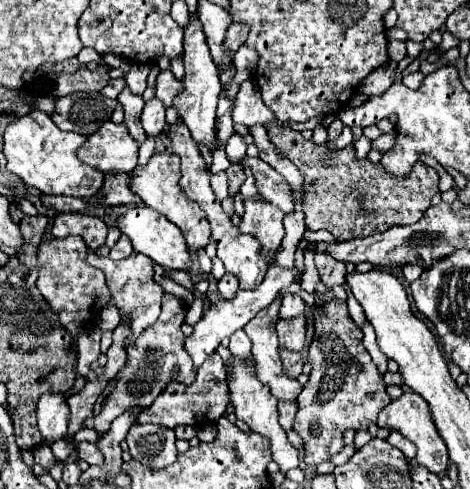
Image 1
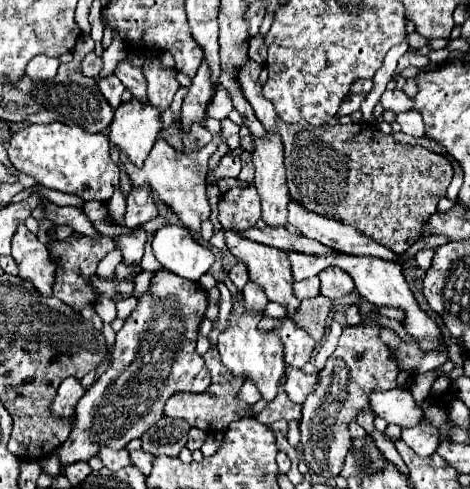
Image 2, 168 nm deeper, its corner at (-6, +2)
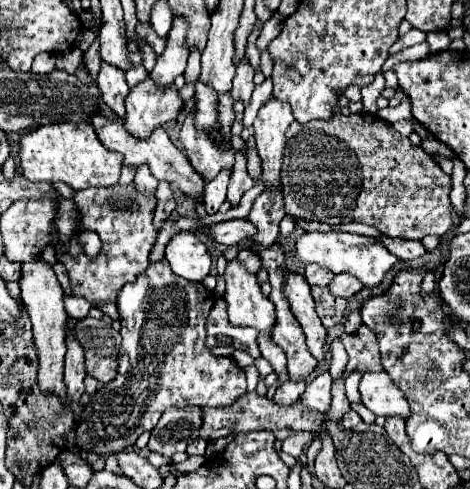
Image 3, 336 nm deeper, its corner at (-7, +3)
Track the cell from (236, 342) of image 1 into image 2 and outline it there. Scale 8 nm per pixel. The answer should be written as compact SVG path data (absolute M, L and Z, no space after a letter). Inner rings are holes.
M248 282L242 292L244 292L244 298L246 298L246 306L248 306L248 308L254 308L254 312L256 312L256 310L264 310L264 306L268 304L266 294L264 294L262 288L258 288L254 282Z

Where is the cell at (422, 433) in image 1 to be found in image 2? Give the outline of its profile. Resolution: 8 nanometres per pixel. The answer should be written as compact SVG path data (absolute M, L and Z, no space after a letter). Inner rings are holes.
M406 388L370 392L370 408L388 424L398 424L402 428L412 428L422 420L422 410Z

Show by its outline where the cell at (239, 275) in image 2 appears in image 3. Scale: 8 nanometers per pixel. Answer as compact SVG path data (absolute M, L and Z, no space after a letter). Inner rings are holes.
M243 249L243 251L239 251L239 263L247 269L247 271L251 271L251 273L257 273L259 271L259 267L261 267L261 261L259 261L259 257L251 251L251 249Z

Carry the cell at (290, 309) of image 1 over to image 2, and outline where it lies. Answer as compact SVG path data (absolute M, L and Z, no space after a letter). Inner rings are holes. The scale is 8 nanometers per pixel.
M318 276L314 278L308 278L308 280L300 280L300 282L294 282L294 292L300 300L304 298L312 298L312 296L318 296L320 294L320 280Z

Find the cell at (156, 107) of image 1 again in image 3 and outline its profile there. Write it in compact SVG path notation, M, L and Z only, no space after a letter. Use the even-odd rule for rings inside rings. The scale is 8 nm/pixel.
M173 19L173 27L167 35L167 49L157 57L157 63L149 73L149 77L155 81L159 89L171 87L175 77L183 75L185 71L189 57L185 35L187 35L187 23L183 23L183 19Z

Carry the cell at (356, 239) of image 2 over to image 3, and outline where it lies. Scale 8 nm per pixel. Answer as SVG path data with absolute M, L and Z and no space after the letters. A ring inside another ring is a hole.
M385 235L375 237L375 241L379 241L391 255L407 261L407 259L417 259L425 253L423 245L419 241L403 241L403 239L391 239Z

